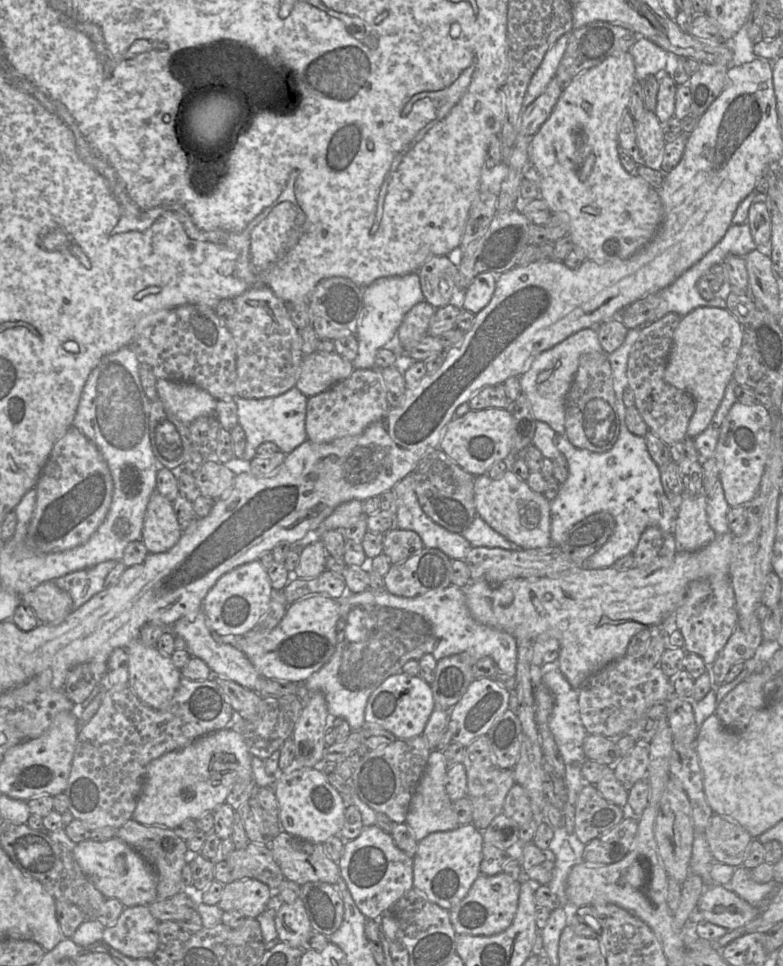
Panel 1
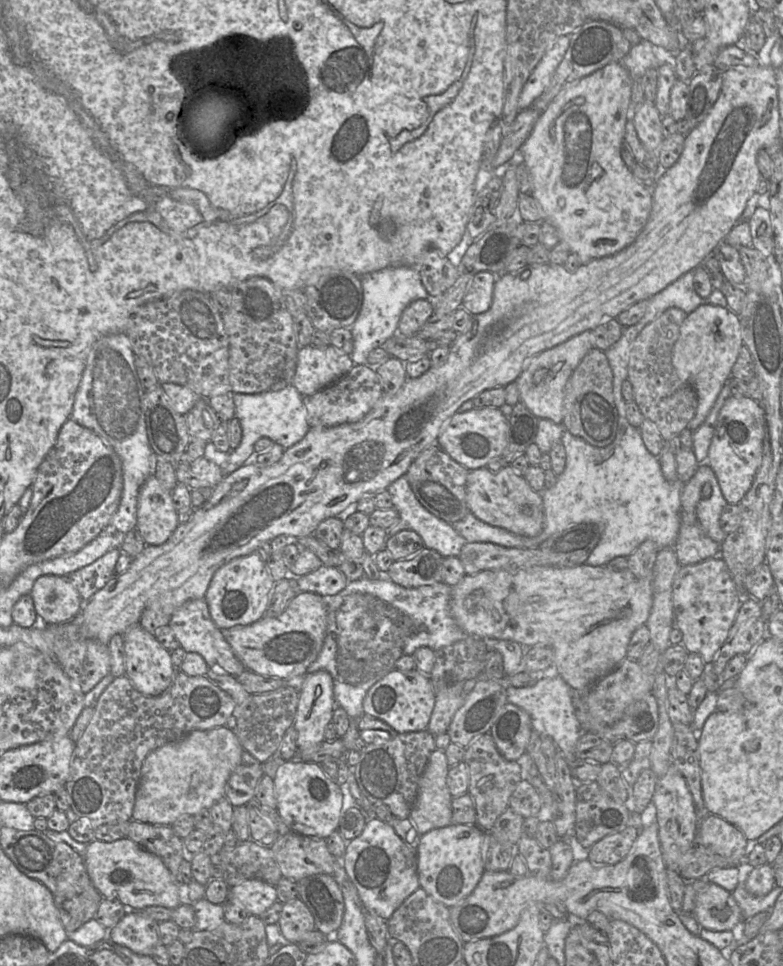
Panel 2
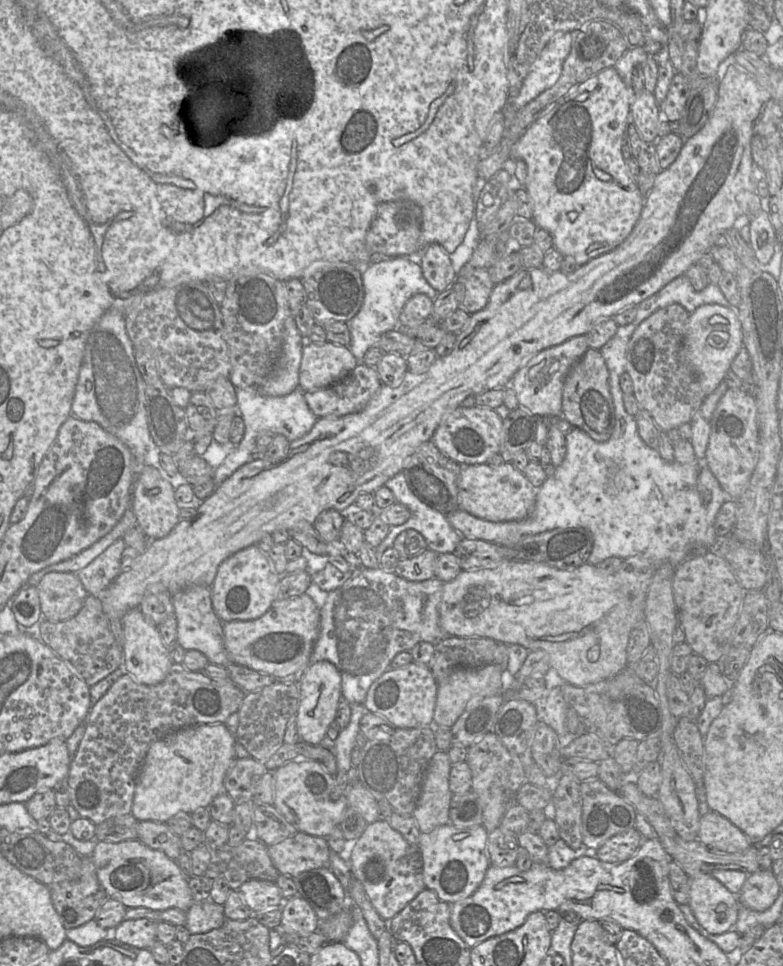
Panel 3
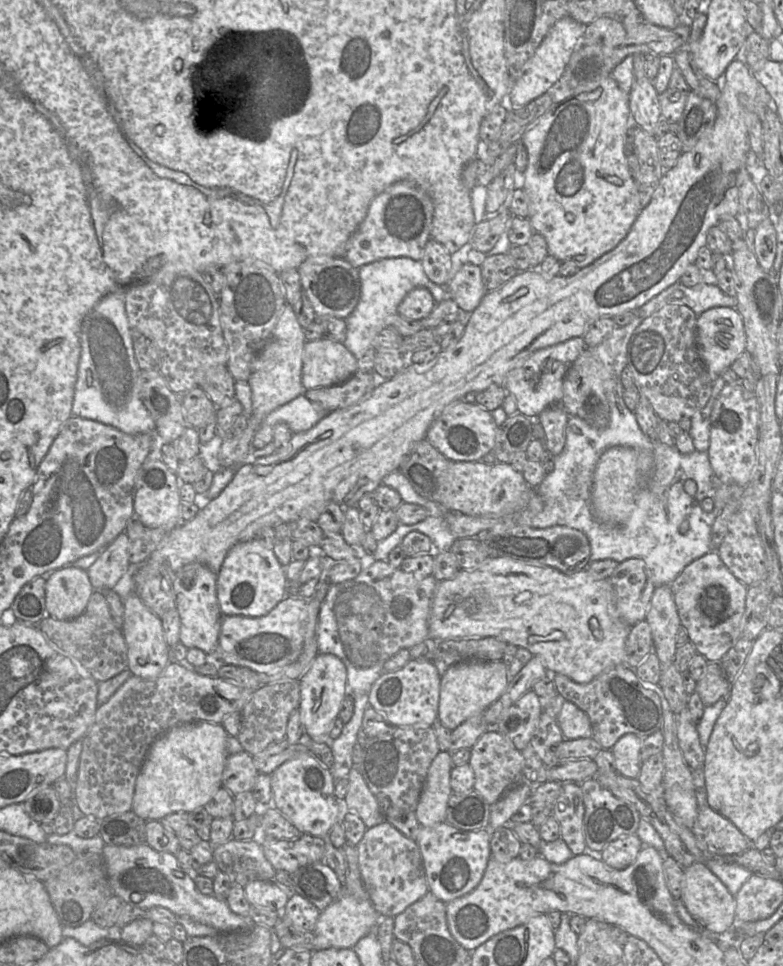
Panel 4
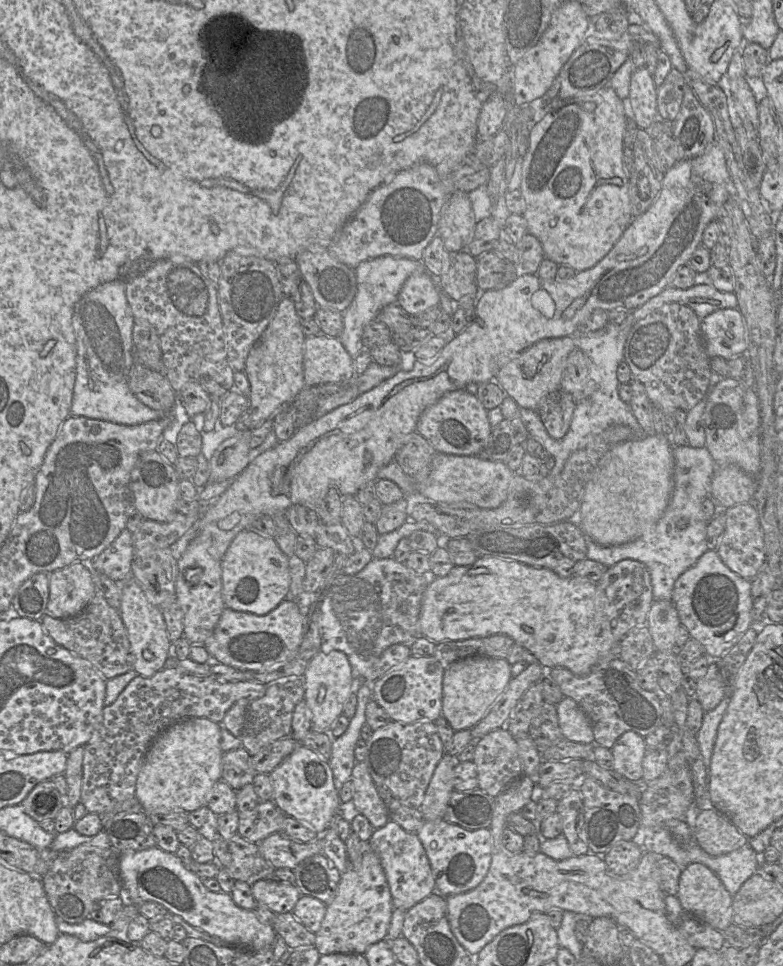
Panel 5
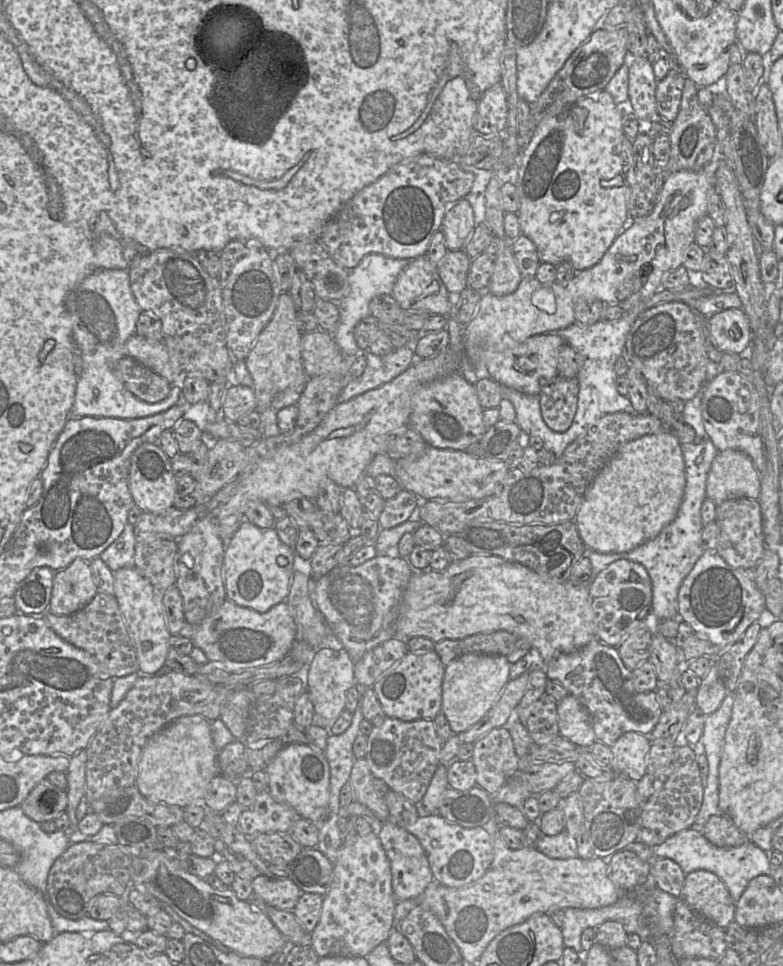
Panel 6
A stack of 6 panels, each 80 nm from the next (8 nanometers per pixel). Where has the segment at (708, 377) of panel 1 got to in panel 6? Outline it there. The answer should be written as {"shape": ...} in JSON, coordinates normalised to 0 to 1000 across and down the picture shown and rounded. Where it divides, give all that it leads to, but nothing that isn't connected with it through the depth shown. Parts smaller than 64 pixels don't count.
{"shape":[[[928,320],[904,329],[912,358],[923,365],[951,366],[960,353],[954,326],[945,320]]]}

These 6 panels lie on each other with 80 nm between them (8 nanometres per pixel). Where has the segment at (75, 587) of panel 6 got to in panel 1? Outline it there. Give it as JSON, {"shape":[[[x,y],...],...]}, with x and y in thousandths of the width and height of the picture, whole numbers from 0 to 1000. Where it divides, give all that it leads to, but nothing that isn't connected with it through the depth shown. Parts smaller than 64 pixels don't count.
{"shape":[[[68,601],[55,602],[32,614],[27,624],[42,631],[54,647],[73,647],[96,630],[88,614],[77,610]]]}

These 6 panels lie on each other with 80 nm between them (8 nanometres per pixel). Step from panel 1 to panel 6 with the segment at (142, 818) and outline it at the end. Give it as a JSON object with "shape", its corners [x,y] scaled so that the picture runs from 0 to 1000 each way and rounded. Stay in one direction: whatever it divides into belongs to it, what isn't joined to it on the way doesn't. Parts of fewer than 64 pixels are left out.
{"shape":[[[257,740],[232,741],[195,760],[184,771],[176,789],[174,814],[190,829],[232,837],[241,833],[259,833],[259,827],[271,806],[281,801],[268,746]]]}

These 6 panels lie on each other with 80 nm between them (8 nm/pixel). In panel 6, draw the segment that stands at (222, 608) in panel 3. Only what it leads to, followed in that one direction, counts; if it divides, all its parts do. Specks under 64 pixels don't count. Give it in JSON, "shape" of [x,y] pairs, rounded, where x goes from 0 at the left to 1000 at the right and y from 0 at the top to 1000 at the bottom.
{"shape":[[[310,538],[289,567],[285,599],[289,620],[338,635],[365,621],[375,592],[377,568],[363,563],[350,546],[332,547]]]}

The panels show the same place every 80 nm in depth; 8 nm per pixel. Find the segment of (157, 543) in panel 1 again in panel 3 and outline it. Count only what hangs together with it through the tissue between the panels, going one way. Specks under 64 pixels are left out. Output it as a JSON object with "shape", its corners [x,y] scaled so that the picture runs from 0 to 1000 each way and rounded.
{"shape":[[[185,481],[174,494],[167,525],[189,558],[213,555],[230,539],[223,505],[216,493],[199,483]]]}

